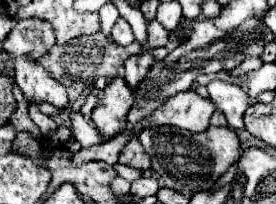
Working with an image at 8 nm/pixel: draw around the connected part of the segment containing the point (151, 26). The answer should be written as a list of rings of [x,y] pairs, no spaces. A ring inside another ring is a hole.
[[[154,18],[148,22],[148,44],[144,44],[144,50],[152,50],[156,46],[166,46],[168,42],[168,30]]]

